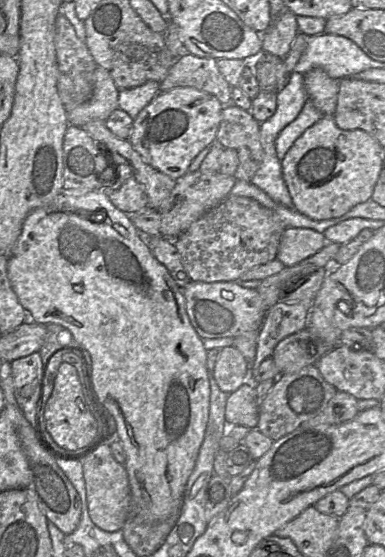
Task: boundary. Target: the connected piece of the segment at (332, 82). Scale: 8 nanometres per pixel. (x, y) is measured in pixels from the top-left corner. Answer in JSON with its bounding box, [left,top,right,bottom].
[304,68,339,115]

